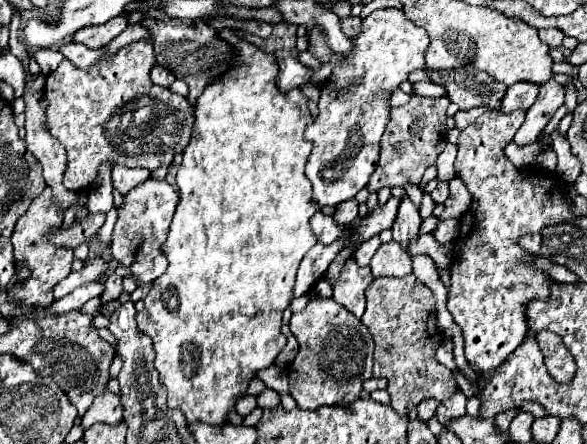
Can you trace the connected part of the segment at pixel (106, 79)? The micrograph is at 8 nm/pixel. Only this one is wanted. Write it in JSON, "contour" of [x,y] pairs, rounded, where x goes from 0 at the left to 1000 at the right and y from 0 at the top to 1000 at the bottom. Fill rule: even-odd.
{"contour":[[[247,92],[223,97],[206,110],[196,128],[172,137],[152,155],[131,155],[121,137],[107,133],[101,151],[80,169],[77,187],[77,291],[111,331],[114,340],[114,390],[107,399],[111,421],[128,435],[145,435],[155,426],[169,394],[172,367],[189,367],[189,376],[247,376],[254,385],[271,376],[288,376],[302,345],[312,345],[322,309],[329,309],[329,241],[319,218],[298,214],[288,200],[267,196],[254,160],[264,146],[261,101]],[[216,313],[237,313],[240,327],[203,327]]]}

